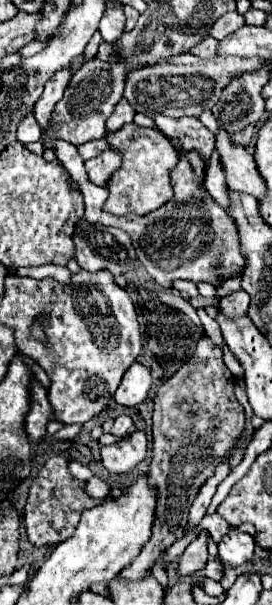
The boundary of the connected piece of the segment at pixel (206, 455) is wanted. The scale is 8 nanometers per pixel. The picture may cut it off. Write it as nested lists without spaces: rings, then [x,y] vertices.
[[[203,336],[193,356],[161,384],[153,408],[153,462],[147,482],[157,490],[151,538],[139,556],[121,572],[127,580],[139,580],[151,572],[159,554],[185,536],[189,508],[199,488],[215,474],[217,464],[229,458],[229,450],[245,428],[243,406],[235,398],[235,378],[223,364],[221,348]]]

